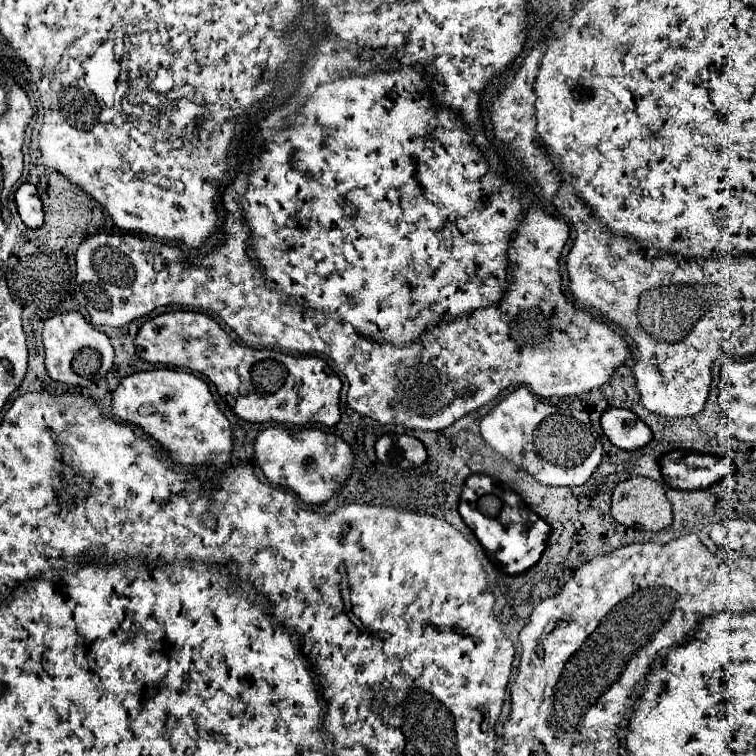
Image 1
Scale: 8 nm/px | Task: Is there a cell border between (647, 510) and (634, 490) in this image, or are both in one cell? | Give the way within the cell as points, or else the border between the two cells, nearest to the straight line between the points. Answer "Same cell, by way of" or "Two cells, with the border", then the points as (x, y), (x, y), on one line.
Same cell, by way of (641, 501)

